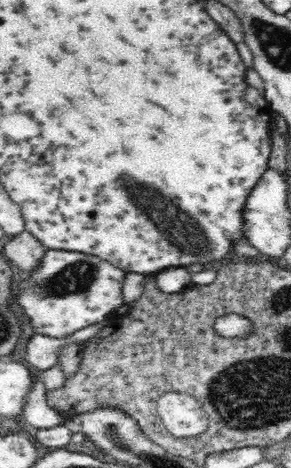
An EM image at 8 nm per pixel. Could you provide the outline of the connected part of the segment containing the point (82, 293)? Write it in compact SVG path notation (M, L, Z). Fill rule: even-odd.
M48 249L39 271L21 281L17 305L23 317L31 319L39 333L63 338L79 329L112 318L123 300L123 282L127 272L95 255L76 251Z

